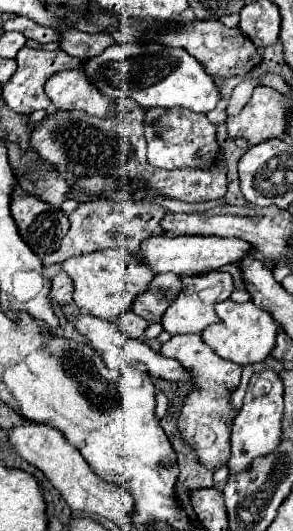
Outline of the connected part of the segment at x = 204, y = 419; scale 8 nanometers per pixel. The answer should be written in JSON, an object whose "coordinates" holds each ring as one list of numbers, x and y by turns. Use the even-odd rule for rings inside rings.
{"coordinates":[[199,334,173,336,169,342,165,342,161,346,161,354,167,358,173,358,173,360,179,360,183,366,191,368,195,382,191,384,191,391,185,396,185,406,179,416,179,430,181,430,183,440,187,440,191,446,195,446,199,460,207,468,217,470,219,464,225,464,229,458,229,432,231,432,231,420,235,416,235,412,231,412,231,408,229,408,229,396,231,396,231,390,235,390,239,386,241,366,217,356,207,344,203,344],[201,426,207,428,207,442,203,442,199,446,199,444,195,444,193,438,195,438,197,428,201,428]]}

